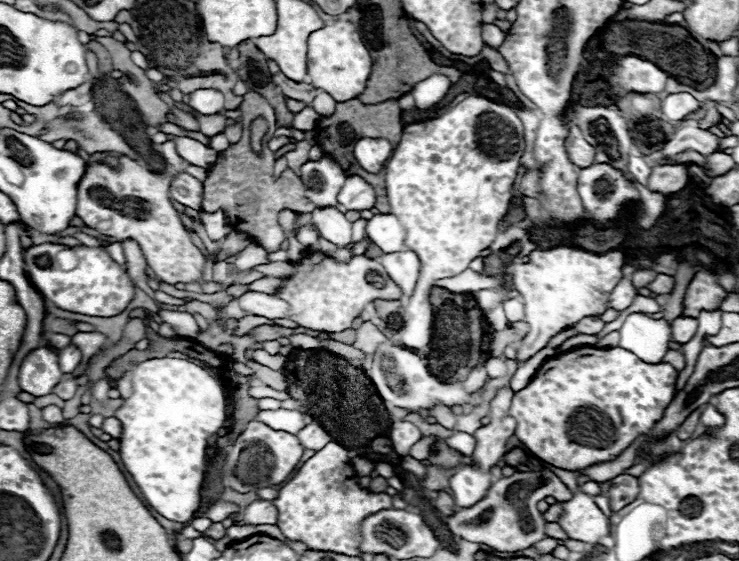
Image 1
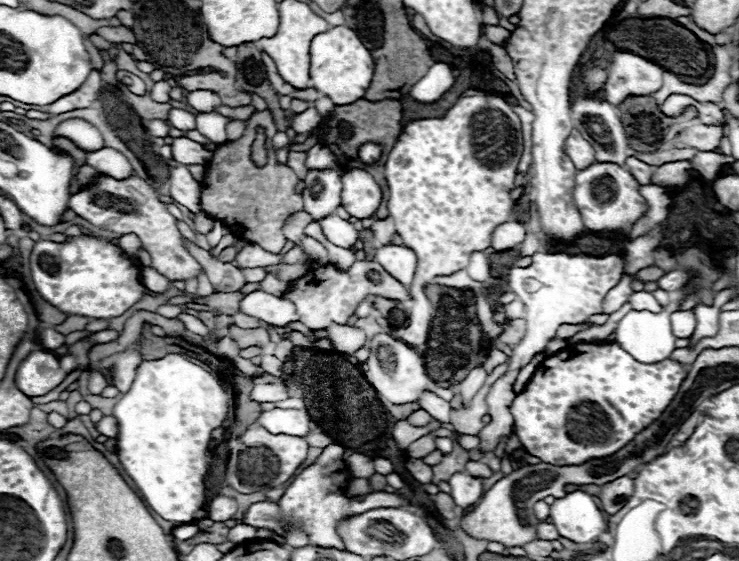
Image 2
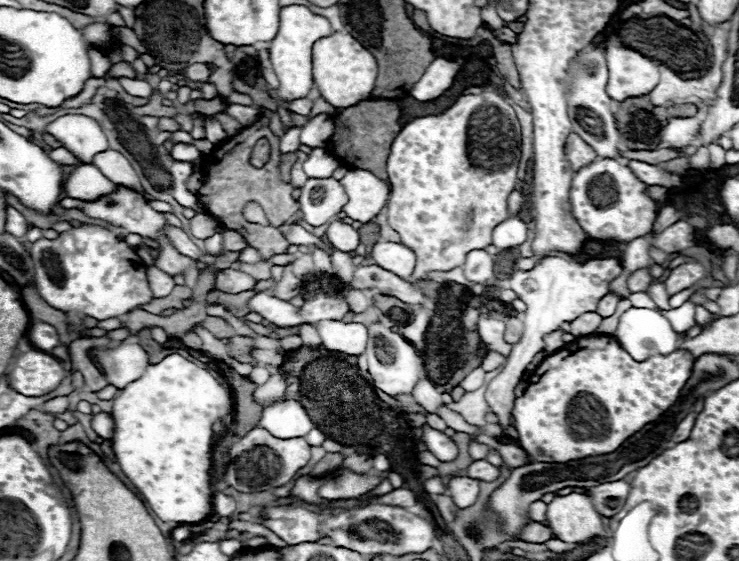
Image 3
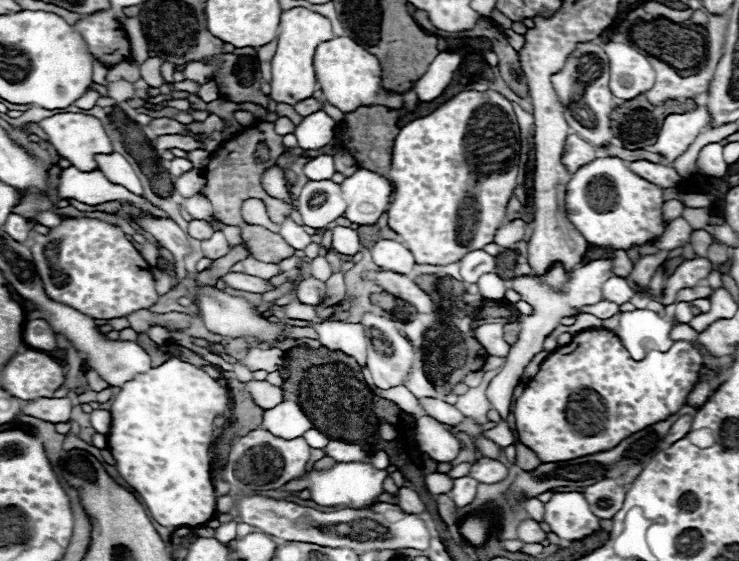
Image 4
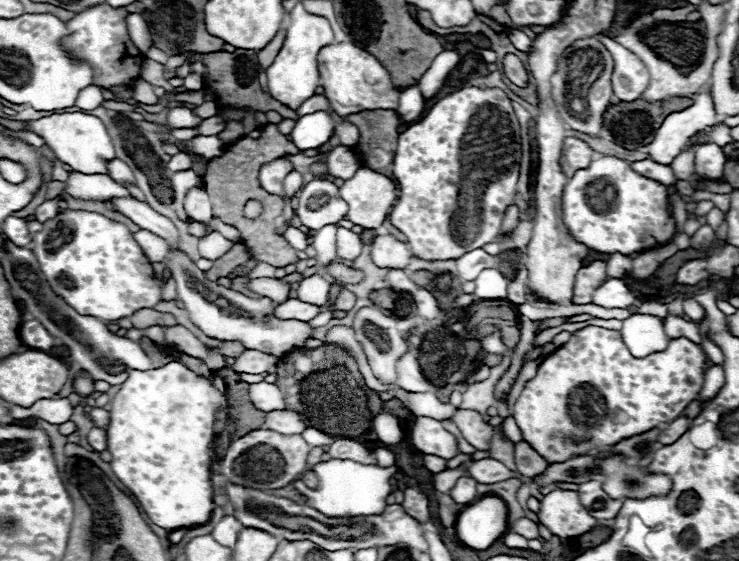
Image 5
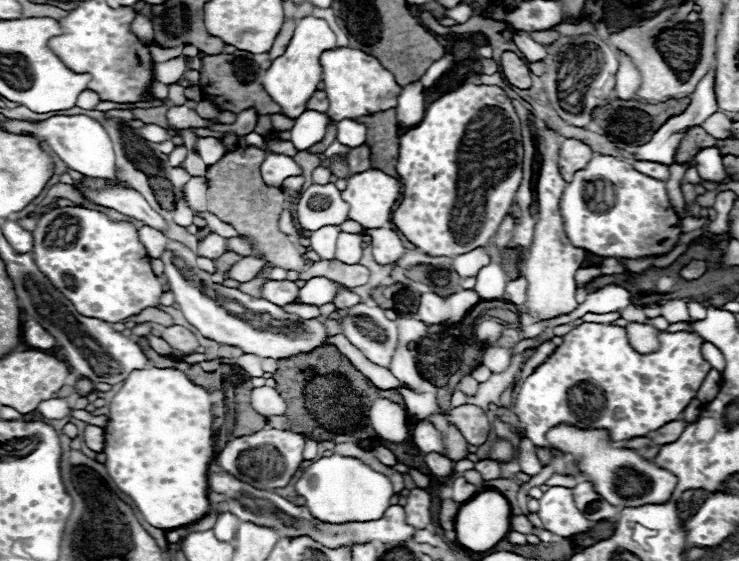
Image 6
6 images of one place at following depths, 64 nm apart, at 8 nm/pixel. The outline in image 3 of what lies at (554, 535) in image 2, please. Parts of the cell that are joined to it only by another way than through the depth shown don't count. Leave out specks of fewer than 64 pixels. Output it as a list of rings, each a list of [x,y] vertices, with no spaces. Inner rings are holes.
[[[530,522],[528,528],[524,528],[522,532],[522,540],[524,542],[534,542],[534,544],[542,544],[546,540],[552,538],[552,530],[540,522]]]

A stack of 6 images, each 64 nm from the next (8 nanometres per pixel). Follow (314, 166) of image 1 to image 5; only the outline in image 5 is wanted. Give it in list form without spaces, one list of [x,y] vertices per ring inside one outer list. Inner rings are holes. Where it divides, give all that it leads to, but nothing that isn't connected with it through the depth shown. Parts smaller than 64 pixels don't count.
[[[312,180],[300,190],[296,216],[302,226],[320,230],[326,224],[336,224],[346,218],[348,204],[340,198],[338,186],[330,180]]]

